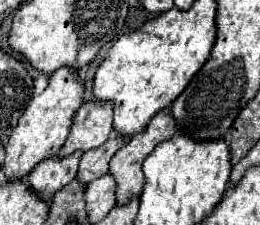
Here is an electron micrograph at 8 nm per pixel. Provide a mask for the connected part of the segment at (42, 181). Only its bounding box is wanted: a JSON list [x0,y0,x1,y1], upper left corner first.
[26,150,82,200]

